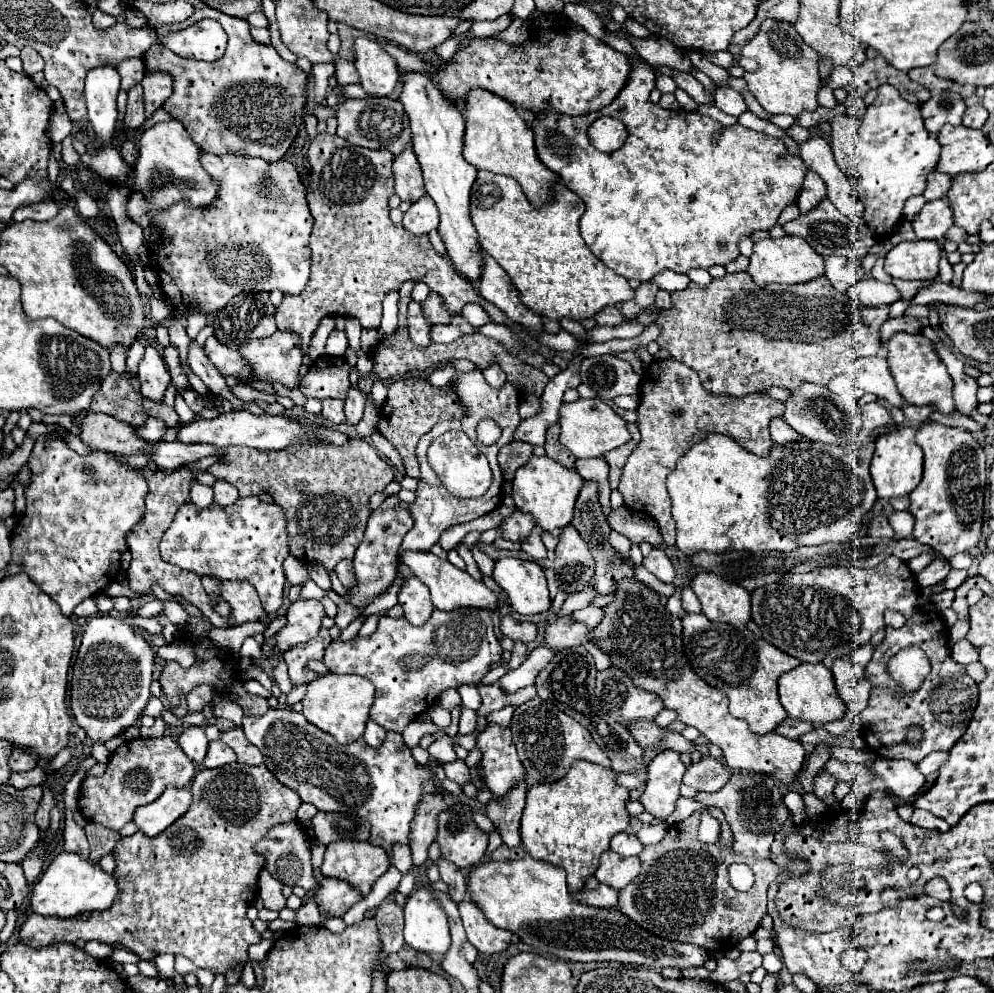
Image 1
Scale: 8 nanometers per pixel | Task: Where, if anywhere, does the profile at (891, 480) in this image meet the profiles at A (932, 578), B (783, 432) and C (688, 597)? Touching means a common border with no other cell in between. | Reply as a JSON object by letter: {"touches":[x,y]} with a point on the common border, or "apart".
{"A":"apart","B":"apart","C":"apart"}

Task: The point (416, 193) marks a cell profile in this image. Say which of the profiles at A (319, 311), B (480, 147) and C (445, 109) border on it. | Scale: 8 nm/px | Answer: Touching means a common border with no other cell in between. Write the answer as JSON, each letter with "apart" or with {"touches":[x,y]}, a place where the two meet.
{"A":{"touches":[393,175]},"B":"apart","C":{"touches":[420,170]}}

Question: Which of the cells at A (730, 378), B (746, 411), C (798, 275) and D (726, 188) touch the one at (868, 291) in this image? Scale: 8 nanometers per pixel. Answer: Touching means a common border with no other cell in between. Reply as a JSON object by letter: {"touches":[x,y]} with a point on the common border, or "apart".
{"A":{"touches":[878,306]},"B":"apart","C":"apart","D":"apart"}

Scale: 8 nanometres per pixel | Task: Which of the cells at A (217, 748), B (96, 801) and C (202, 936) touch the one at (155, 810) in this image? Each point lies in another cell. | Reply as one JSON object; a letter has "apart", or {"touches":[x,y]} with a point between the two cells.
{"A":"apart","B":{"touches":[158,797]},"C":{"touches":[175,820]}}

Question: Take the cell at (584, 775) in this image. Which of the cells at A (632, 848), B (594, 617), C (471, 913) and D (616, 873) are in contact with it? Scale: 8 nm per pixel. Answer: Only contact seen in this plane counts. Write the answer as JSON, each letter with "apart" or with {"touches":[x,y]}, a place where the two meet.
{"A":{"touches":[615,835]},"B":"apart","C":"apart","D":{"touches":[599,860]}}

